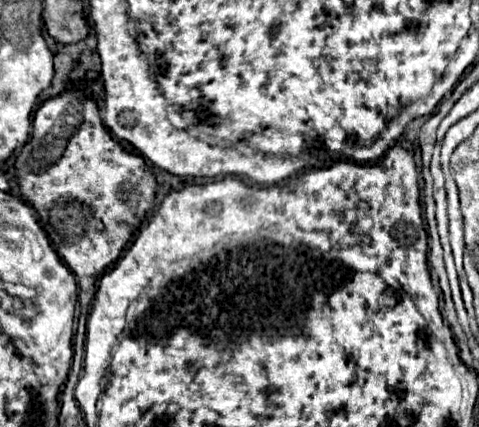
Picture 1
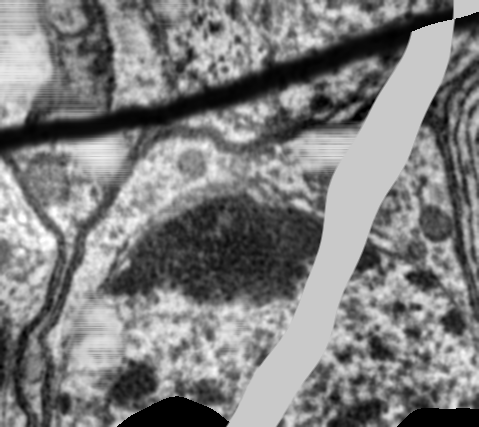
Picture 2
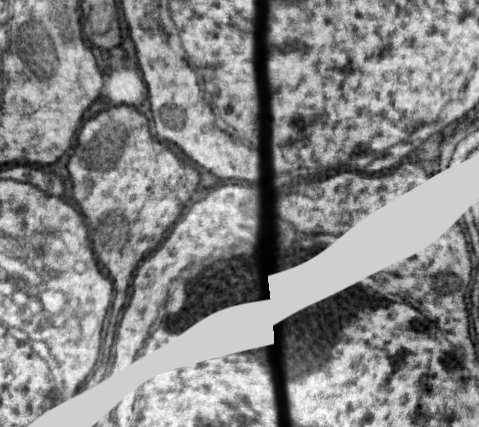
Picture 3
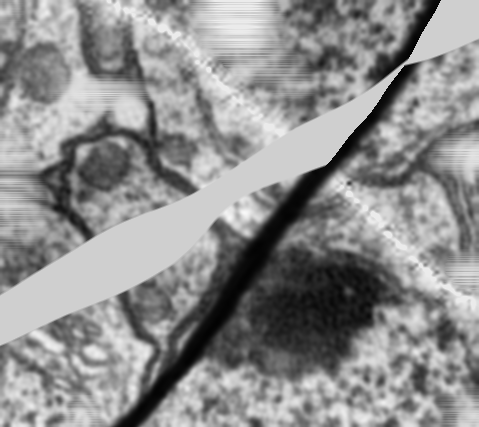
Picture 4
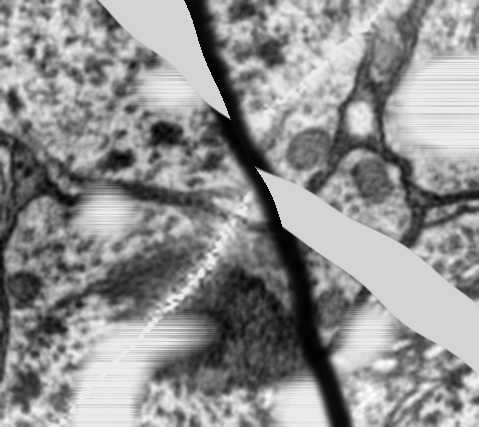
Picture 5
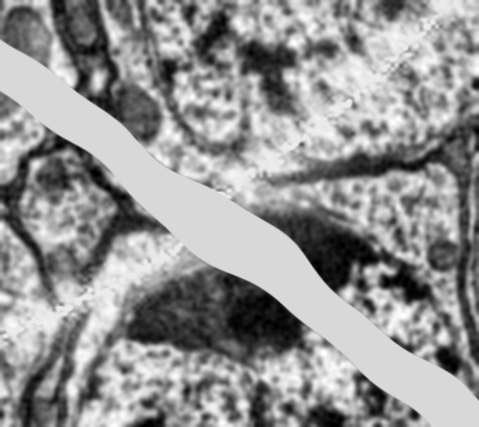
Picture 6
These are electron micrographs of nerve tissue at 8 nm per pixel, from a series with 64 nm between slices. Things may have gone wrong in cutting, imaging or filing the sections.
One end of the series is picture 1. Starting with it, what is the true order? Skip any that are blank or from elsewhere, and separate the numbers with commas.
1, 2, 3, 4, 5, 6

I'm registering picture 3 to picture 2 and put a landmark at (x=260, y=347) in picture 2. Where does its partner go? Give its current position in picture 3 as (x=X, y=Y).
(x=301, y=425)

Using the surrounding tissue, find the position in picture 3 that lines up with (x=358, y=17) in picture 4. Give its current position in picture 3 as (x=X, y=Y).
(x=328, y=12)

